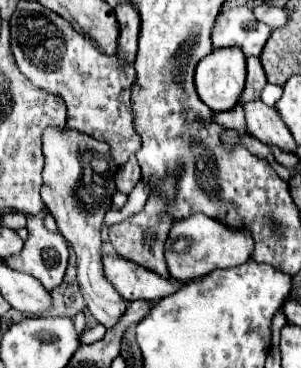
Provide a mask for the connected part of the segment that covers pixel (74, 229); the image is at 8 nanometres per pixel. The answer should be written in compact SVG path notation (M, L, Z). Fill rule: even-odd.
M45 127L43 131L43 155L45 155L45 167L43 167L43 187L41 187L41 199L47 205L49 213L55 217L57 227L61 235L67 239L69 247L77 255L77 281L81 287L81 293L85 297L87 309L93 313L93 317L103 323L107 329L111 329L117 319L127 309L127 303L113 291L113 285L107 283L107 279L101 275L101 225L105 213L111 209L111 197L115 193L115 175L119 165L113 161L113 155L109 151L109 145L103 141L93 139L91 135L85 135L77 129L69 127Z

